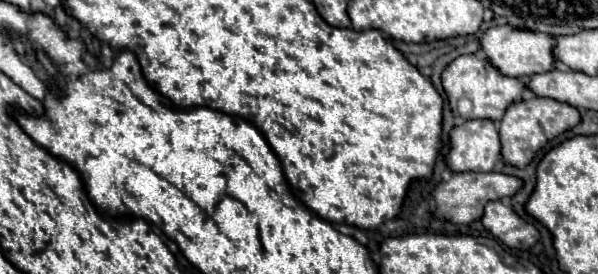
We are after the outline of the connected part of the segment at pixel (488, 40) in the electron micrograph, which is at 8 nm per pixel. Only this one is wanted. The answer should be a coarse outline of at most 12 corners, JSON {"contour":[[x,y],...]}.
{"contour":[[504,24],[486,30],[486,58],[506,76],[554,70],[556,38]]}

